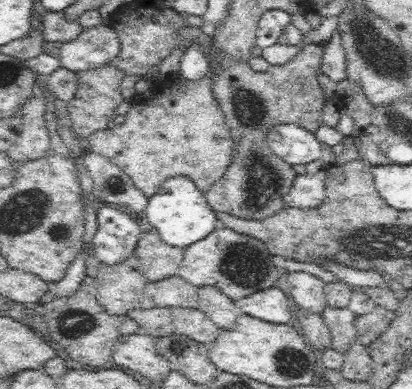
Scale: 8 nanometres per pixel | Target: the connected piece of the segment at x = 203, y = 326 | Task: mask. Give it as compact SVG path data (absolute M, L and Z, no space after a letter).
M183 308L173 311L176 332L189 336L192 340L211 346L218 337L219 328L198 308Z

